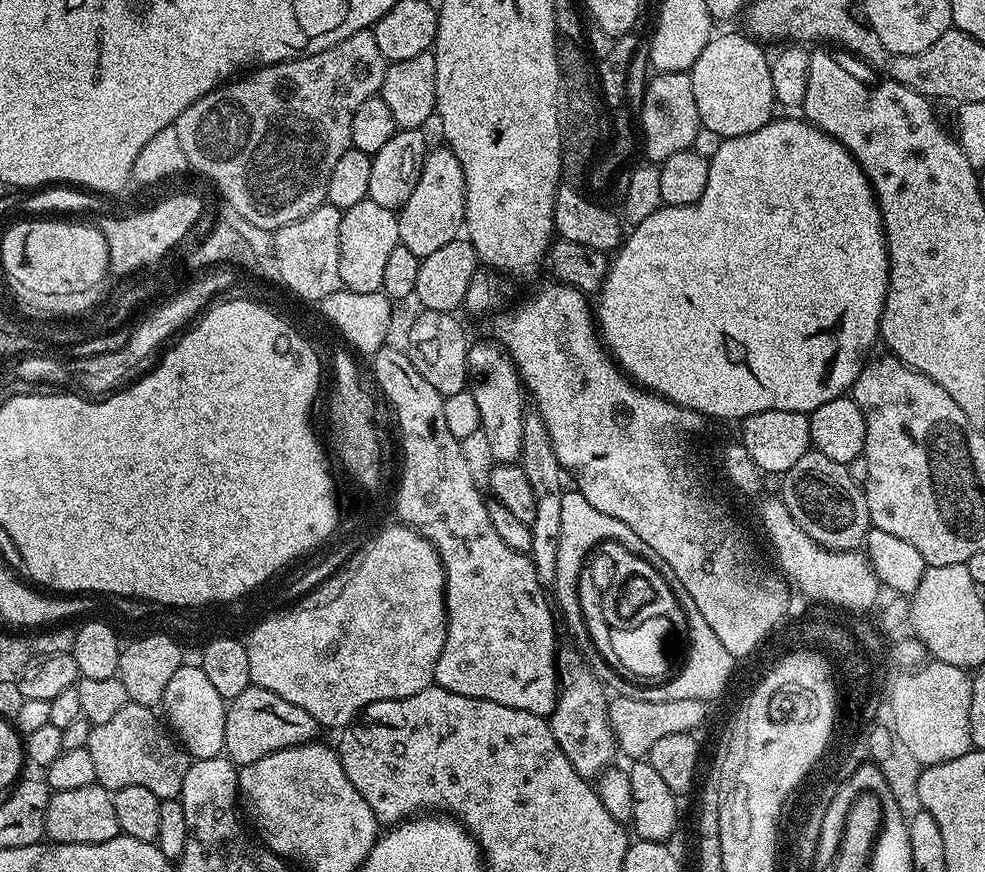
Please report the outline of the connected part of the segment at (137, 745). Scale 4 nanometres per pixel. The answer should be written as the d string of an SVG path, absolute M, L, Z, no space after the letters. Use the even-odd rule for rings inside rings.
M130 702L114 718L91 725L87 748L94 761L96 783L111 793L122 786L146 786L160 801L179 797L190 757L156 714L151 708Z

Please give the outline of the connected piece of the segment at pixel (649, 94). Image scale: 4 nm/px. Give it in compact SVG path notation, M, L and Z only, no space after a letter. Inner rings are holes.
M656 72L644 88L644 101L640 104L642 152L652 162L663 162L670 154L687 152L694 142L694 134L702 127L698 102L694 102L694 86L688 72Z

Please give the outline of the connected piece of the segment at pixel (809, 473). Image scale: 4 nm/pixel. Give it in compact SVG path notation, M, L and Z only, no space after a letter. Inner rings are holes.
M810 450L790 466L788 472L783 473L780 484L779 499L784 501L786 510L790 512L790 518L822 547L832 552L850 552L861 547L860 543L870 533L870 521L868 518L868 507L864 497L864 489L861 481L851 476L849 465L834 462L834 458L826 458L826 454Z

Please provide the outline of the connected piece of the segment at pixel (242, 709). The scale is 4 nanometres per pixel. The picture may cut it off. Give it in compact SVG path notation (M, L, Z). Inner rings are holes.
M249 686L238 694L238 698L227 701L224 714L224 752L229 760L237 766L258 762L266 754L286 750L290 746L306 744L317 739L318 725L316 719L302 706L286 702L265 688Z

